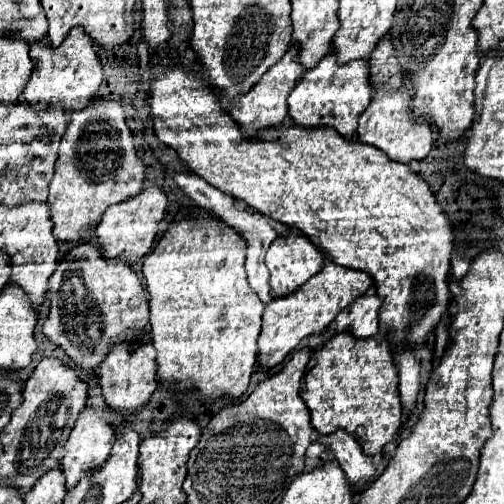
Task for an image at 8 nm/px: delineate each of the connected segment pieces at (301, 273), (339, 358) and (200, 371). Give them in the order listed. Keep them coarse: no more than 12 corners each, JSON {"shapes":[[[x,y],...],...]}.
{"shapes":[[[278,235],[266,253],[272,297],[316,275],[324,255],[306,235]],[[336,333],[300,397],[326,435],[366,427],[378,453],[402,425],[384,335]],[[170,223],[142,271],[158,381],[246,393],[246,239]]]}

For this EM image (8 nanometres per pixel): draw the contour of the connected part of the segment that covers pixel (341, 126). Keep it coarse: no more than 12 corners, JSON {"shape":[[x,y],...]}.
{"shape":[[334,49],[288,97],[302,127],[352,139],[372,99],[370,63]]}

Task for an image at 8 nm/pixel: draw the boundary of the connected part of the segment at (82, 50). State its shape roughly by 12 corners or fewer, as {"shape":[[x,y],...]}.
{"shape":[[74,27],[58,47],[30,43],[28,103],[80,109],[98,95],[102,63]]}

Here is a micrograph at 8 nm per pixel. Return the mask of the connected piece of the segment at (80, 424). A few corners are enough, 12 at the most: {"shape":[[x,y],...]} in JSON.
{"shape":[[84,407],[62,469],[74,487],[100,467],[114,445],[104,409]]}

